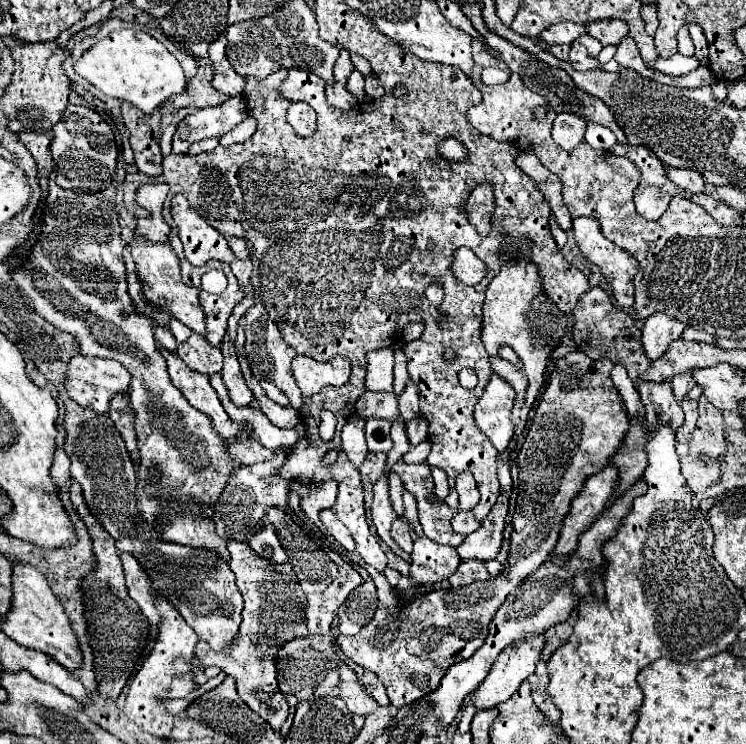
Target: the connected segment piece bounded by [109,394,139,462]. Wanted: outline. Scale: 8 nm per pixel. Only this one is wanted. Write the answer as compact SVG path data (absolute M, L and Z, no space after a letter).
M119 394L119 398L111 400L109 416L115 422L117 430L121 432L121 436L123 436L123 440L127 444L127 450L129 450L133 462L139 462L139 450L137 450L137 442L135 442L135 432L133 432L133 412L129 408L127 396Z

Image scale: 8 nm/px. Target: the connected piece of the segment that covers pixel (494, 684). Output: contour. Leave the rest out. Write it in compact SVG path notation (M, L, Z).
M535 636L523 640L517 646L511 646L499 654L497 662L493 664L489 676L483 684L473 692L471 700L477 710L495 708L499 702L509 700L519 684L535 672L535 664L539 662L541 648L545 644L543 636Z

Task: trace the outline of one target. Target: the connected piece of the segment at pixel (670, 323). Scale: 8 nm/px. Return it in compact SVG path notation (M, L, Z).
M653 312L643 324L643 348L651 360L657 360L667 346L683 334L685 324L667 316L665 312Z

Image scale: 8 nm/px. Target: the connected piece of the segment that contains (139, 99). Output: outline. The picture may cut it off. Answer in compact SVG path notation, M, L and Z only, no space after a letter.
M135 30L111 32L99 40L83 52L81 60L75 64L75 72L107 96L127 100L145 112L155 110L169 96L181 94L187 84L177 58L157 38Z

